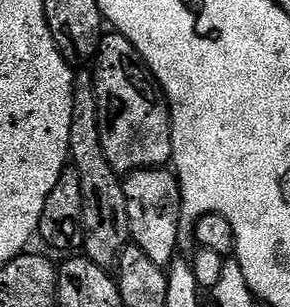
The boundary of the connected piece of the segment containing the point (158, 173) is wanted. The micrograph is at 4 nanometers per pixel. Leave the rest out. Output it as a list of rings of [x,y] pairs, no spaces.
[[[163,167],[160,169],[137,169],[134,173],[125,174],[122,190],[124,191],[124,199],[126,200],[126,210],[128,211],[128,227],[130,228],[130,240],[133,244],[140,247],[140,251],[144,251],[144,255],[148,255],[148,259],[152,259],[152,263],[163,267],[169,266],[170,262],[175,260],[178,249],[178,221],[183,220],[182,216],[182,192],[178,190],[177,176],[169,168]]]

